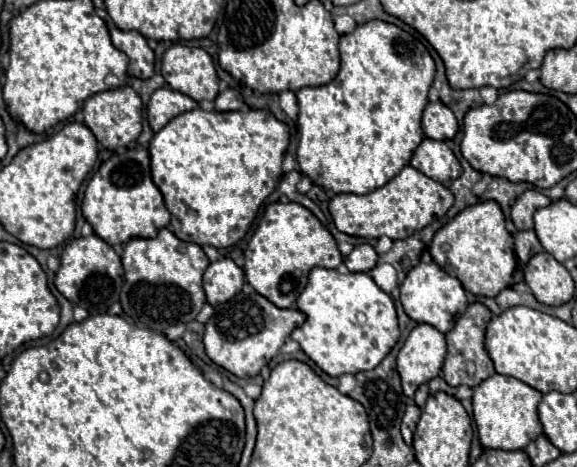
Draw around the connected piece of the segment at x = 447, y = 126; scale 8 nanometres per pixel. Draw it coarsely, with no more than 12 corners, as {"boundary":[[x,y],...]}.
{"boundary":[[428,103],[422,131],[428,139],[456,135],[458,121],[444,103]]}

